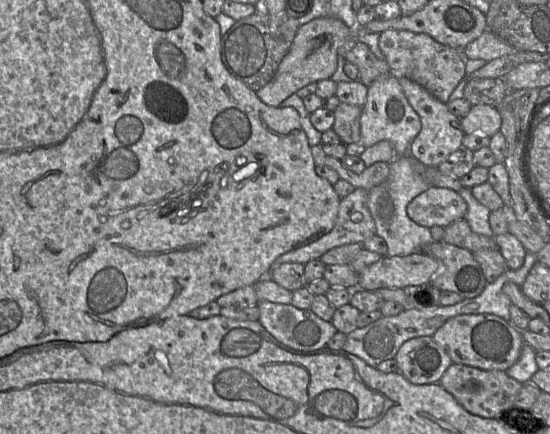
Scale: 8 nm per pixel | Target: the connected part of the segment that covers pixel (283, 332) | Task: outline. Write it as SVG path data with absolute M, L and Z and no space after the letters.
M259 301L259 322L280 343L297 351L315 351L327 348L328 341L337 329L331 322L325 321L311 310L299 309L292 304Z

